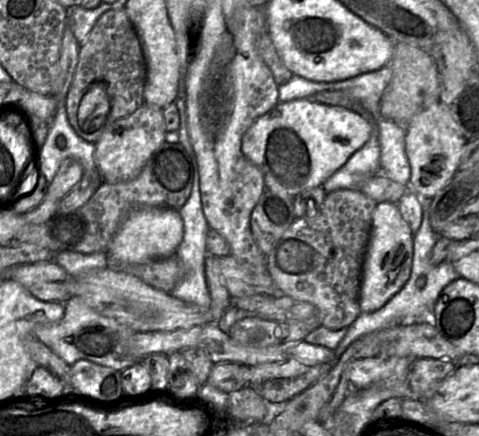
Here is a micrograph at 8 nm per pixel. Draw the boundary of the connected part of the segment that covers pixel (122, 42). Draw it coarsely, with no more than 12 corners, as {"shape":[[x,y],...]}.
{"shape":[[124,9],[83,43],[66,95],[96,144],[144,104],[147,65]]}

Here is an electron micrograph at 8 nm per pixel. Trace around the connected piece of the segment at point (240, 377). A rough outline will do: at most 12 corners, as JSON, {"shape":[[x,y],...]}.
{"shape":[[212,365],[206,382],[230,394],[247,385],[247,365]]}

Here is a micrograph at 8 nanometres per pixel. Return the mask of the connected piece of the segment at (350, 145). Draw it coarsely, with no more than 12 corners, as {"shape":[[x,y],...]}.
{"shape":[[310,99],[278,103],[242,137],[265,190],[322,187],[372,126]]}

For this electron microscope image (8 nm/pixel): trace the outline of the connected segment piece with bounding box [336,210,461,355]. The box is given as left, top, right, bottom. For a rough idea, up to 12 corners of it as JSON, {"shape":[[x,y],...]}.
{"shape":[[427,210],[413,234],[413,262],[400,292],[359,314],[336,348],[364,335],[431,320],[441,291],[461,278],[429,253],[438,237]]}

